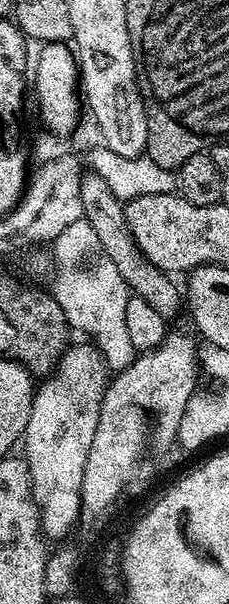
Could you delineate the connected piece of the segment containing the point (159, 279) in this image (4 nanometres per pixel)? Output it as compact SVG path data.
M88 171L81 179L81 203L83 207L83 218L88 221L92 237L102 247L105 260L116 263L116 266L131 292L139 299L147 301L152 309L156 310L168 321L173 320L179 307L182 307L182 293L167 272L152 265L139 251L131 231L127 227L126 213L123 204L112 195L107 183L100 178L96 172Z

